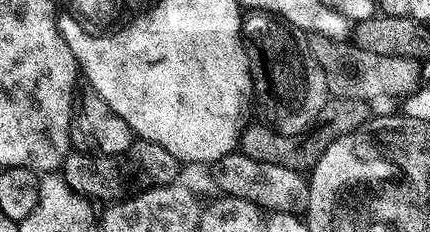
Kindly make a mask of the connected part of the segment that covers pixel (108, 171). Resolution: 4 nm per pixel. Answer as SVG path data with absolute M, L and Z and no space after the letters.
M134 140L123 153L116 154L115 156L107 156L106 158L92 154L70 152L66 156L59 174L65 179L70 189L85 199L96 200L95 198L98 198L99 201L105 202L104 204L112 204L118 200L131 198L134 194L141 194L143 191L150 190L156 186L174 185L178 181L177 169L179 169L177 159L173 158L163 148L159 148L159 144L144 140Z

